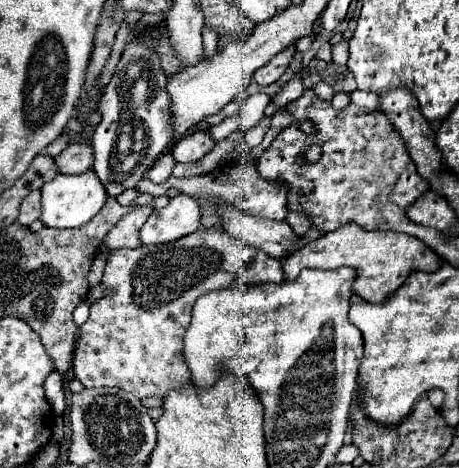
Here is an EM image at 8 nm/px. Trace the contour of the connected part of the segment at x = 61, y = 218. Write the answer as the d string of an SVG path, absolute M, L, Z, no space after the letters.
M87 170L83 174L59 174L55 180L47 182L41 188L41 194L43 194L41 220L45 222L45 226L53 226L53 228L77 228L85 224L101 210L101 206L109 198L105 194L105 186L101 186L101 180L93 170Z

